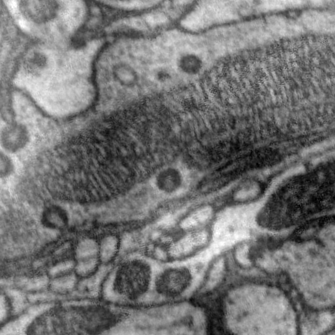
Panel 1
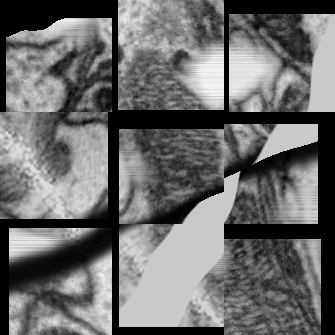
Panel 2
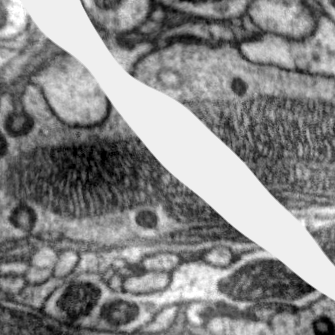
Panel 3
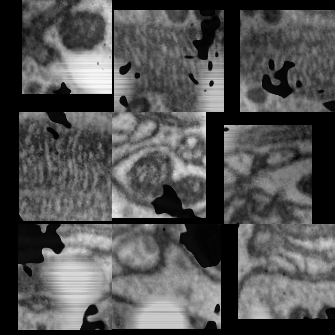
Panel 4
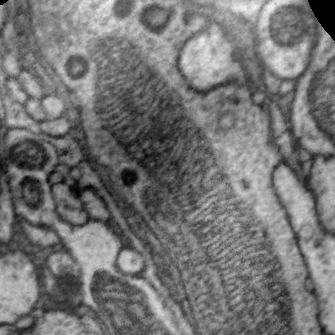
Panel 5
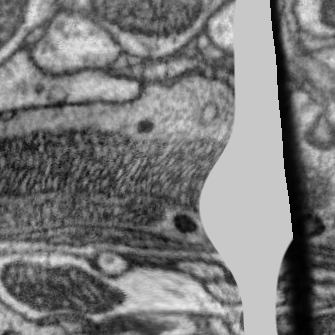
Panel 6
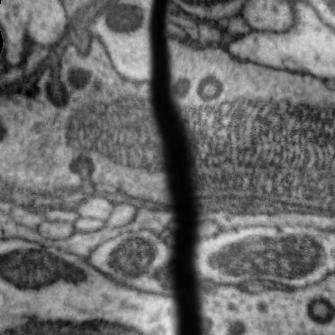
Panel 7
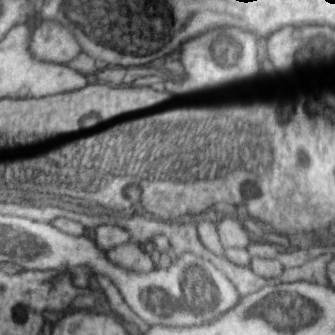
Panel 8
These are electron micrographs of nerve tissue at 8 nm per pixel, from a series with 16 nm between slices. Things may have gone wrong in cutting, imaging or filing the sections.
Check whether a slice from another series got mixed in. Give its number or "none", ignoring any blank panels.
none

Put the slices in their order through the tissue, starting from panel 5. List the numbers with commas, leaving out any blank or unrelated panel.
5, 6, 3, 1, 2, 7, 8, 4

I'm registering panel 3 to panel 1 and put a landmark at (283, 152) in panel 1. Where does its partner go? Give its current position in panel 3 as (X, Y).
(292, 204)

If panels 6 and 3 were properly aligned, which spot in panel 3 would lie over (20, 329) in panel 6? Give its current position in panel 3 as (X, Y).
(313, 317)

